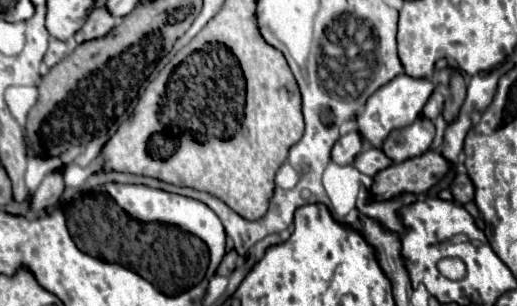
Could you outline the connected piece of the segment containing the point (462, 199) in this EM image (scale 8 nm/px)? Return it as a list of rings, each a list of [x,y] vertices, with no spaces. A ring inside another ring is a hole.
[[[459,171],[451,183],[451,193],[453,193],[453,199],[459,203],[459,205],[465,205],[469,201],[473,201],[473,183],[469,181],[467,173],[465,171]]]

